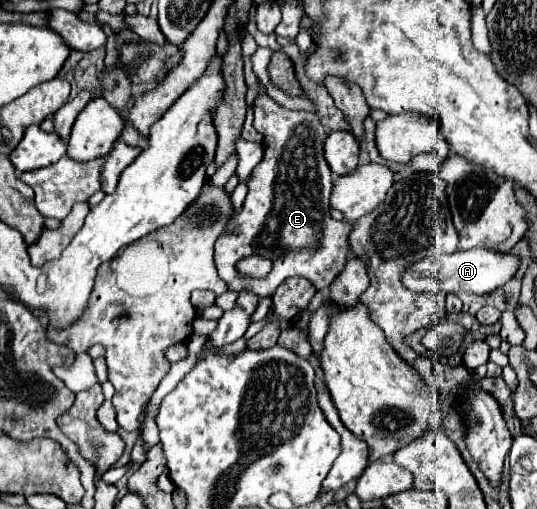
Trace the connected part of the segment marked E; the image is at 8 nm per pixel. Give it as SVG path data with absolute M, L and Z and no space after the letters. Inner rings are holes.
M268 95L258 97L254 103L254 127L264 135L264 159L252 171L252 179L248 183L250 191L246 195L242 211L230 221L230 231L222 235L216 243L218 273L232 291L248 289L260 297L272 295L286 277L304 277L318 291L324 291L342 271L342 265L350 255L348 237L352 233L352 223L334 221L330 217L328 201L330 201L332 179L330 179L330 167L322 151L322 143L326 139L324 127L320 125L316 113L290 111L278 105L274 99L268 99ZM248 255L264 255L264 259L272 261L272 271L264 279L252 279L240 275L236 263Z

